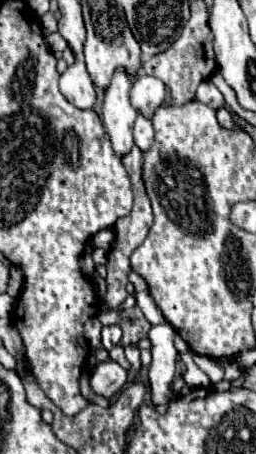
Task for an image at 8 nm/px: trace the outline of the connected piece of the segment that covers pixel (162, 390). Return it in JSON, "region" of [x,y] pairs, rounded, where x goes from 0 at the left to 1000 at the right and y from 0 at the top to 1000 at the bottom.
{"region":[[[621,714],[582,727],[590,749],[590,806],[582,806],[582,850],[590,850],[590,881],[598,894],[637,912],[652,903],[660,881],[676,877],[676,828],[691,802],[691,767],[676,758],[684,727],[668,714]]]}

